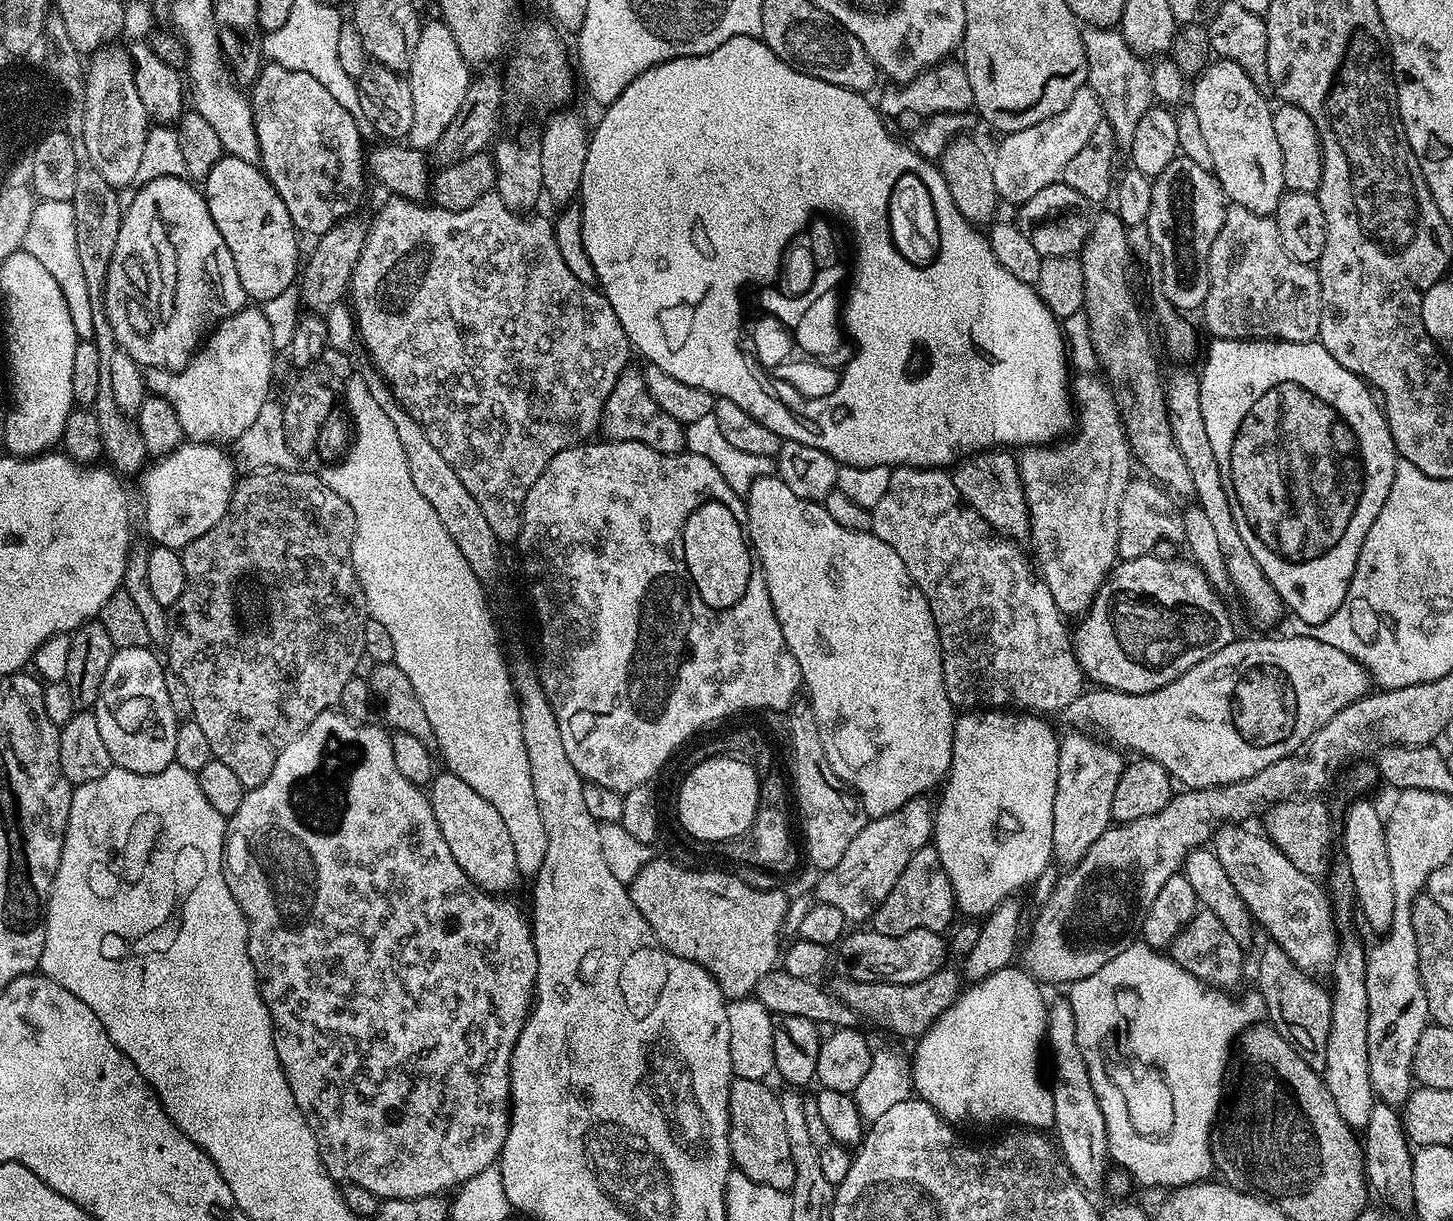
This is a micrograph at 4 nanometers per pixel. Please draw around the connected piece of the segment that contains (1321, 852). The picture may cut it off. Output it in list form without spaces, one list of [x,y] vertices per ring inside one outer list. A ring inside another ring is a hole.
[[[1297,798],[1273,804],[1263,813],[1264,828],[1276,848],[1302,870],[1302,874],[1323,877],[1329,871],[1328,851],[1332,848],[1332,816],[1320,798]]]

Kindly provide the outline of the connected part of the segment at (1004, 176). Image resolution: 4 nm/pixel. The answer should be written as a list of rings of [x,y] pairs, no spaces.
[[[1085,86],[1074,94],[1074,98],[1070,98],[1070,106],[1066,106],[1066,110],[1034,126],[1026,126],[1026,130],[1007,133],[992,156],[997,197],[1001,201],[1009,200],[1012,206],[1019,206],[1030,198],[1030,194],[1038,194],[1042,186],[1057,183],[1063,177],[1066,162],[1070,162],[1070,158],[1086,146],[1094,126],[1098,126],[1102,119],[1104,111],[1094,90]]]

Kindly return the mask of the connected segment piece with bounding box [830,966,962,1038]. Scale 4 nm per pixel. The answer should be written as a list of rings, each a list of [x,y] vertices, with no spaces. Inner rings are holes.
[[[945,966],[930,978],[922,978],[922,982],[895,984],[894,982],[858,982],[847,978],[836,978],[830,984],[832,995],[838,997],[843,1004],[850,1006],[861,1021],[869,1020],[896,1036],[912,1036],[919,1038],[929,1032],[934,1022],[955,1001],[962,991],[962,976],[959,971],[951,972]]]

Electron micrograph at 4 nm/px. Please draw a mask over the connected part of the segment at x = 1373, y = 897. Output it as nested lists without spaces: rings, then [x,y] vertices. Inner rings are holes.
[[[1356,800],[1344,816],[1344,856],[1350,878],[1354,882],[1354,904],[1364,915],[1364,920],[1376,931],[1383,934],[1393,923],[1394,883],[1390,874],[1390,861],[1384,833],[1385,817],[1368,800]]]

